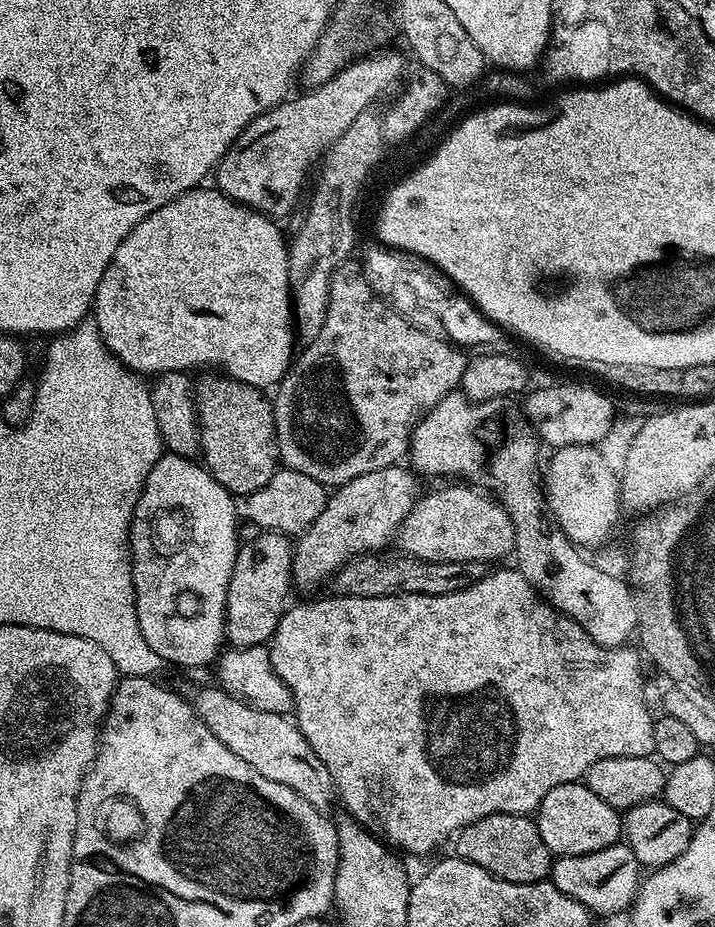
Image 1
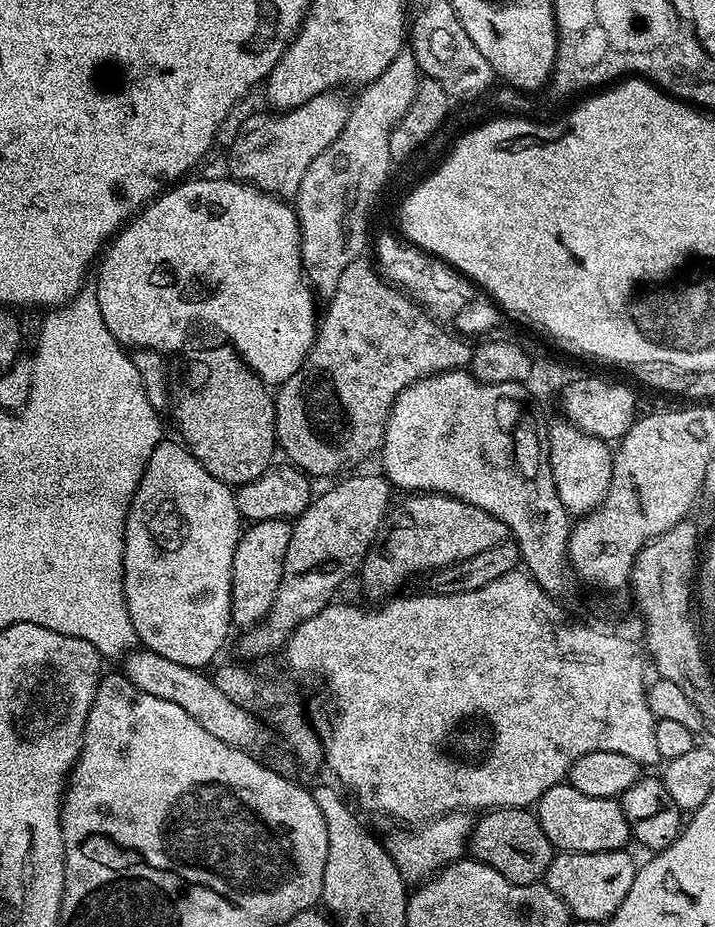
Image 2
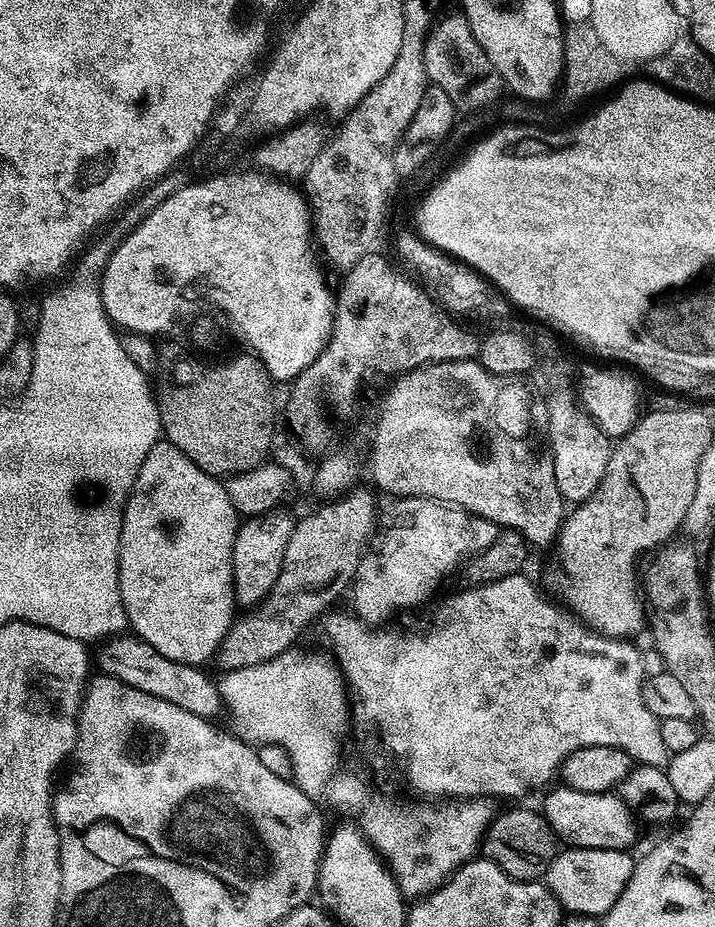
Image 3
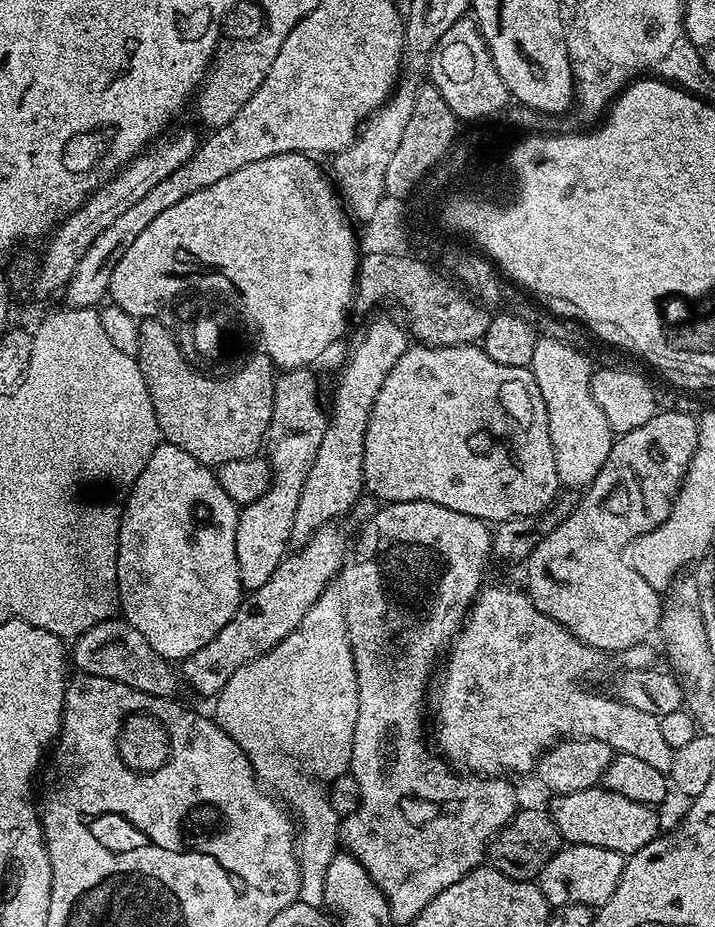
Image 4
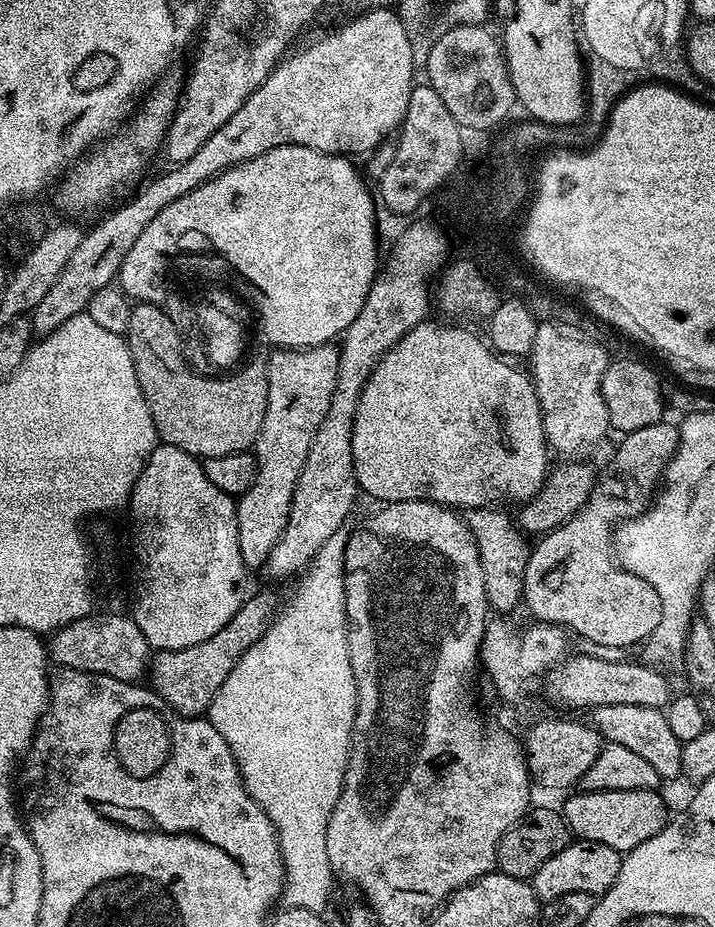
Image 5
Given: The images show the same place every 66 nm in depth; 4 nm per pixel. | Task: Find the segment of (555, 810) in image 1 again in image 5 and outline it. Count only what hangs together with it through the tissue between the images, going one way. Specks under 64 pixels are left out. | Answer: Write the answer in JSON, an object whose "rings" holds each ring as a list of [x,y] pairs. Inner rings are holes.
{"rings":[[[657,789],[650,790],[610,790],[602,792],[599,790],[580,790],[577,796],[572,796],[562,807],[564,821],[568,824],[568,831],[572,833],[576,840],[589,840],[590,842],[602,842],[610,846],[615,852],[627,854],[634,850],[634,846],[642,846],[646,838],[654,838],[667,826],[670,819],[668,804],[659,795]]]}

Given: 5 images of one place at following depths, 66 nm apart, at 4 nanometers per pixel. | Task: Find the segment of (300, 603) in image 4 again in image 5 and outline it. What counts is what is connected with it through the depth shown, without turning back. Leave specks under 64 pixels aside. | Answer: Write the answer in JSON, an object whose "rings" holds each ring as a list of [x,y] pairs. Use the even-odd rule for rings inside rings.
{"rings":[[[260,592],[257,596],[249,595],[245,603],[240,605],[234,618],[214,638],[206,638],[206,642],[198,642],[198,646],[186,646],[186,650],[173,652],[156,652],[150,660],[151,687],[163,698],[169,708],[182,716],[203,717],[212,704],[214,694],[226,682],[226,674],[234,670],[238,658],[254,642],[264,637],[264,632],[272,623],[278,612],[278,603],[268,592]]]}

